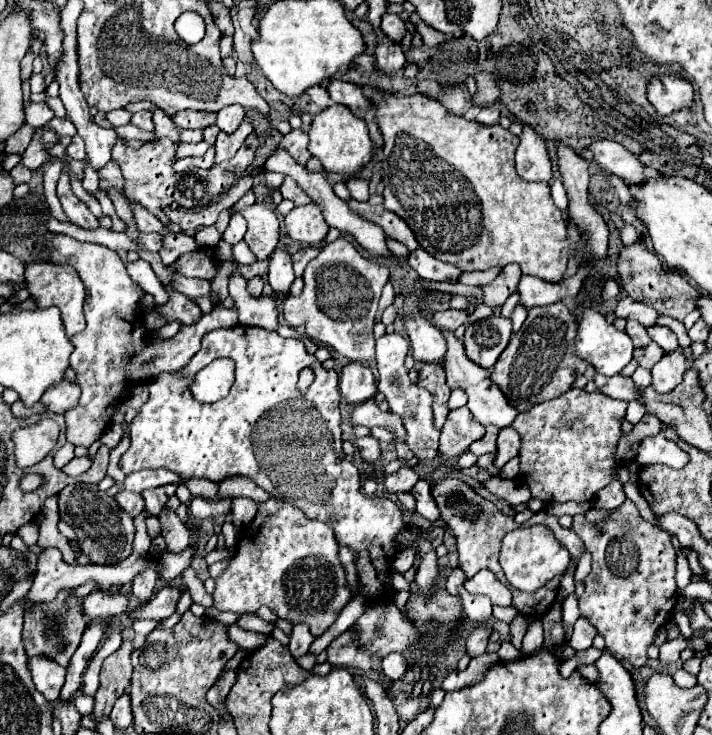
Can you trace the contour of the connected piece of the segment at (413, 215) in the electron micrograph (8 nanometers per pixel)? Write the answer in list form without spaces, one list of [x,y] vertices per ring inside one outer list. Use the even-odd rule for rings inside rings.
[[[372,96],[376,104],[376,122],[384,138],[382,182],[384,208],[398,214],[414,232],[418,244],[434,258],[454,264],[462,272],[488,270],[494,266],[516,262],[522,274],[538,276],[546,282],[560,282],[568,268],[570,244],[566,236],[566,220],[550,196],[548,182],[520,180],[514,168],[518,136],[500,124],[482,126],[448,112],[440,102],[422,96]]]

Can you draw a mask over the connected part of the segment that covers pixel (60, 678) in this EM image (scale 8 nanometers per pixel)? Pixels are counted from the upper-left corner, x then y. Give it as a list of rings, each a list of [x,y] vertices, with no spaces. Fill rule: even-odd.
[[[30,656],[28,670],[32,674],[34,684],[38,686],[38,692],[50,702],[56,702],[60,696],[60,688],[64,684],[66,670],[48,656]]]

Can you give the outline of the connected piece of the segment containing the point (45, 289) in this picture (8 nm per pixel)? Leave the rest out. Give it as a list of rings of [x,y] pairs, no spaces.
[[[34,262],[26,266],[26,290],[30,292],[30,298],[36,300],[38,308],[48,308],[48,306],[56,306],[62,312],[62,322],[66,328],[68,336],[78,334],[86,324],[84,324],[84,298],[86,298],[86,290],[82,280],[78,280],[78,274],[74,272],[74,268],[66,266],[66,264],[52,264],[52,262]]]

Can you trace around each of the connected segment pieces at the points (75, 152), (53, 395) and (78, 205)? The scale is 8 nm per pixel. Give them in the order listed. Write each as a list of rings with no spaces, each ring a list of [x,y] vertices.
[[[76,134],[66,148],[66,152],[75,160],[84,160],[86,158],[84,140],[78,134]]]
[[[64,380],[64,384],[58,384],[58,388],[48,388],[48,392],[44,392],[42,396],[42,402],[50,412],[64,416],[68,410],[76,406],[78,398],[80,398],[80,386]]]
[[[62,172],[60,180],[58,180],[58,198],[62,202],[64,214],[68,216],[68,220],[72,224],[76,224],[80,228],[88,228],[88,230],[92,230],[100,224],[98,218],[88,210],[88,206],[74,196],[74,192],[70,188],[70,178],[66,172]]]

